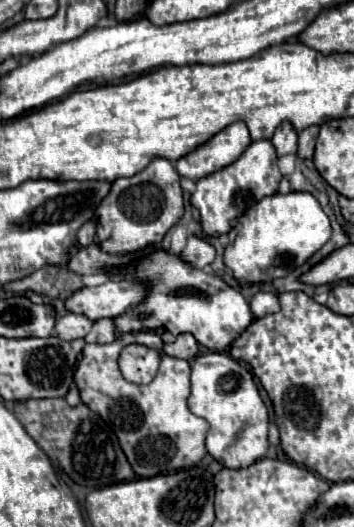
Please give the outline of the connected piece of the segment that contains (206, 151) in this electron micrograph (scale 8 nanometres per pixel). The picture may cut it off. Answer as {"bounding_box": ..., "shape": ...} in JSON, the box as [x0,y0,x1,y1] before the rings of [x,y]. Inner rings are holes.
{"bounding_box":[175,122,251,180],"shape":[[[235,122],[225,130],[221,130],[219,134],[215,134],[209,142],[205,142],[191,154],[179,158],[175,162],[175,168],[185,178],[201,180],[233,164],[249,144],[251,144],[251,136],[245,122]]]}

